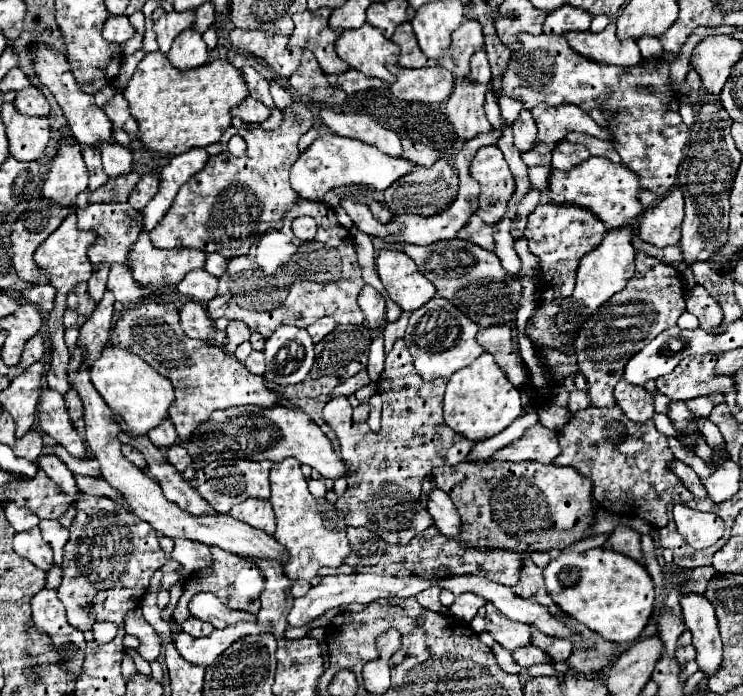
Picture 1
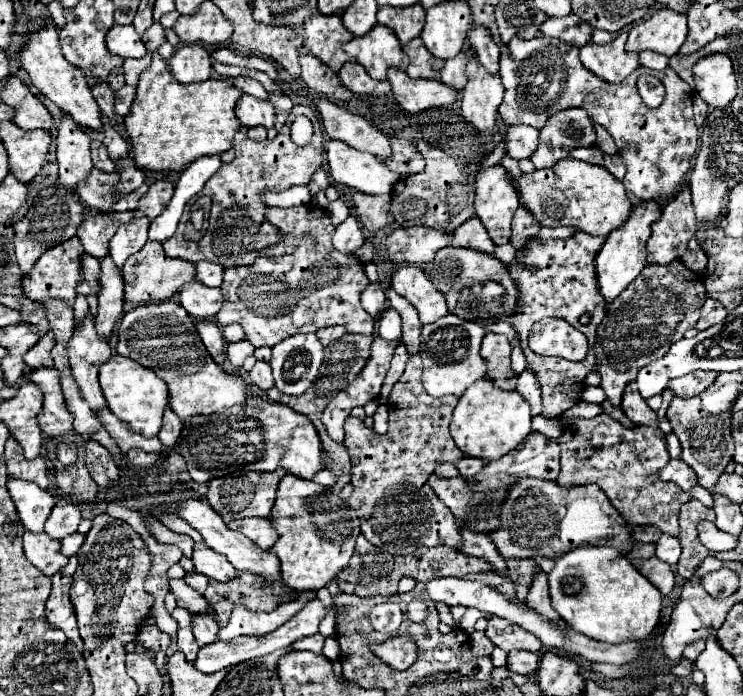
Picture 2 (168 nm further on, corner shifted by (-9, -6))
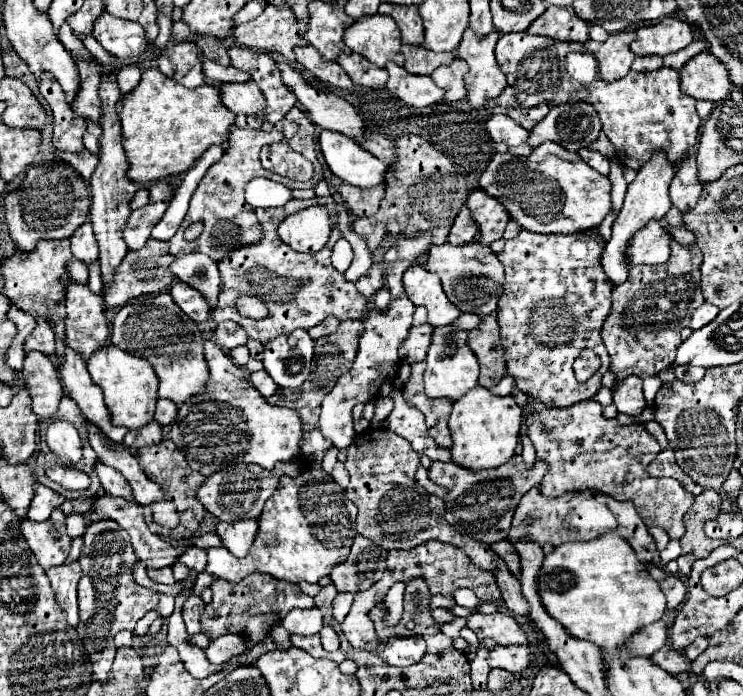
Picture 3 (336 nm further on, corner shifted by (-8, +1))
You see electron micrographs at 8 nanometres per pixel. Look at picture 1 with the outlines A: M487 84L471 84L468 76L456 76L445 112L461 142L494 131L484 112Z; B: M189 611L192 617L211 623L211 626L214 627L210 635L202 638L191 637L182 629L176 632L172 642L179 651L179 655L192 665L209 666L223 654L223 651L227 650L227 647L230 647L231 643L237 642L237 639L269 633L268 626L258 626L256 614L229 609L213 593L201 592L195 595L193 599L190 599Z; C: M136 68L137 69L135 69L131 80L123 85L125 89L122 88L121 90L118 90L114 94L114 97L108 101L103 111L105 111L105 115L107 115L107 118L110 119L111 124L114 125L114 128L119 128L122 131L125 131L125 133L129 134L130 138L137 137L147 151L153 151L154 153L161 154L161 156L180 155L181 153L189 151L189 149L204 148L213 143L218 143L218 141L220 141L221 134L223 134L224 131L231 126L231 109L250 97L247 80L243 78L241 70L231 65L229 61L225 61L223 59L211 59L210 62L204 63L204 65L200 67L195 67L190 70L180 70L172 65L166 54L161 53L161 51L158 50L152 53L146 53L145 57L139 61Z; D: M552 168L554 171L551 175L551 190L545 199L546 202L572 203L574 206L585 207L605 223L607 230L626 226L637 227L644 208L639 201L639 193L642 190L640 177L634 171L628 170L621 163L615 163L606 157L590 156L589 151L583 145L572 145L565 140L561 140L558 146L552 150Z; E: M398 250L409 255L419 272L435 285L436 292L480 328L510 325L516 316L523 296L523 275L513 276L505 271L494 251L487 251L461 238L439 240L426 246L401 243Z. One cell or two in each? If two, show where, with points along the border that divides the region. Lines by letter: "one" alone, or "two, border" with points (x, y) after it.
A: one
B: two, border (255, 622), (240, 621), (223, 628), (214, 629)
C: two, border (121, 90), (122, 96), (127, 101), (128, 110), (138, 125), (137, 136)
D: two, border (590, 156), (569, 170), (554, 169)
E: one

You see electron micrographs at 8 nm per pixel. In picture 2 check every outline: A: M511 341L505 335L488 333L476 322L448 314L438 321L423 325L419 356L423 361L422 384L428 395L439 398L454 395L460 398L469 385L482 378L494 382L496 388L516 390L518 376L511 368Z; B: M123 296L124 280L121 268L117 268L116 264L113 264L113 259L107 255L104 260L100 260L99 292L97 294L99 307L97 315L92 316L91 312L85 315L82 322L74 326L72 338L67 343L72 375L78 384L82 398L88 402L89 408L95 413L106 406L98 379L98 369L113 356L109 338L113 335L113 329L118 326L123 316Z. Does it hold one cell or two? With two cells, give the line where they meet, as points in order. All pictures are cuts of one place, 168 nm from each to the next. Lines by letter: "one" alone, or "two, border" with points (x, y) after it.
A: two, border (487, 332), (481, 340), (479, 349), (481, 358), (486, 366), (485, 377)
B: two, border (95, 316), (95, 330), (101, 336), (108, 339)

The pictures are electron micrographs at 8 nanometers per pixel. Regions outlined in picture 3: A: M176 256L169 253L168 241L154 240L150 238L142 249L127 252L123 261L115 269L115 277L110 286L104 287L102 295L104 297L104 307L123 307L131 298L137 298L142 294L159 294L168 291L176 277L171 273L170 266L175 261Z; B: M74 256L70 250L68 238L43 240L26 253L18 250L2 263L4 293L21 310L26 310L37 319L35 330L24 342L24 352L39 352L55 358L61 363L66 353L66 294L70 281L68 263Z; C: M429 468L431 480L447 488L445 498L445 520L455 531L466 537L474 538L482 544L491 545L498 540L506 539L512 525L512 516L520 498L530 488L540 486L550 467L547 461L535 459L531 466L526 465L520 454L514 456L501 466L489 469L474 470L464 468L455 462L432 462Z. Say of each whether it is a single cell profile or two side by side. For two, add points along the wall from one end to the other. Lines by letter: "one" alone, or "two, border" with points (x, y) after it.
A: one
B: two, border (37, 319), (39, 317), (43, 318), (54, 334), (55, 357)
C: one

